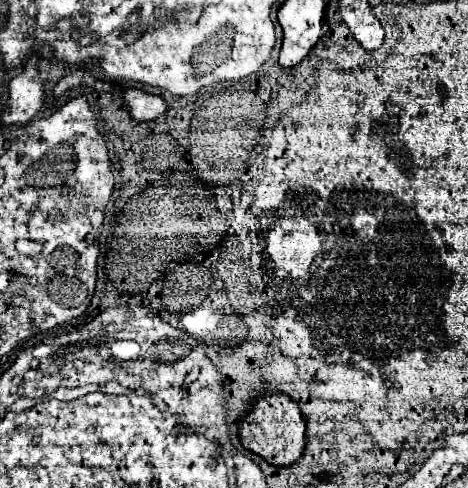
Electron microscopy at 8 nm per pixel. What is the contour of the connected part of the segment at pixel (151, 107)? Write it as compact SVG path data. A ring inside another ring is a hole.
M136 88L124 90L124 104L126 104L132 120L136 120L136 122L156 120L166 110L164 100L160 96L146 94L146 92L136 90Z

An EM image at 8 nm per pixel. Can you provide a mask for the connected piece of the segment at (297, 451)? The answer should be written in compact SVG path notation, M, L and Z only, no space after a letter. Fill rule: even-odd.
M282 392L260 394L250 404L248 414L242 414L238 422L238 436L242 446L246 450L252 450L254 454L260 454L264 460L268 460L274 466L288 466L302 456L306 444L304 432L306 432L306 424L298 404L292 402L288 394Z

